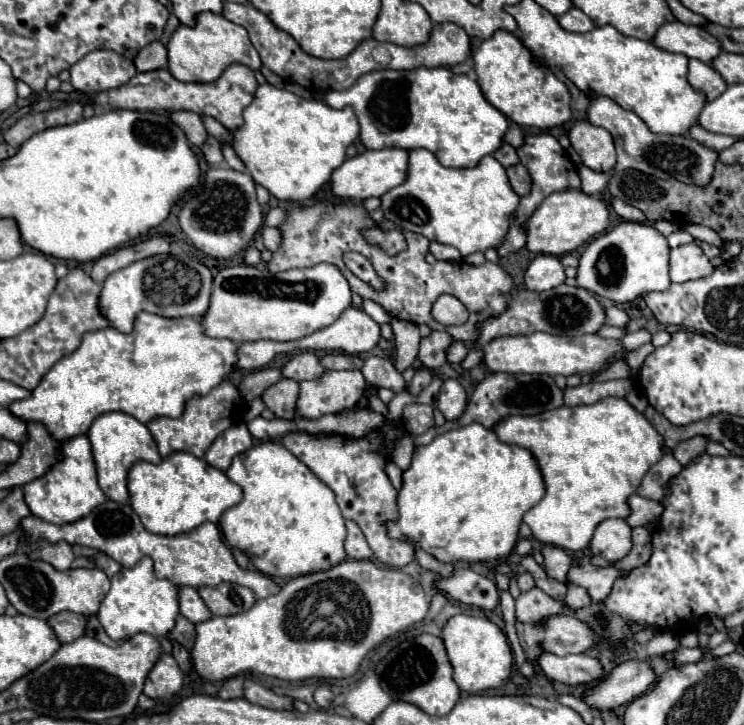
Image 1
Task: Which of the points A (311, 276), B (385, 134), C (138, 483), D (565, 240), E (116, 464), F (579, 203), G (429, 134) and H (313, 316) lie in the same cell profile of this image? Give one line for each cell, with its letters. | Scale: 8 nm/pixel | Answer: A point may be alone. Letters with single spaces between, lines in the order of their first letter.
A H
B G
C
D F
E

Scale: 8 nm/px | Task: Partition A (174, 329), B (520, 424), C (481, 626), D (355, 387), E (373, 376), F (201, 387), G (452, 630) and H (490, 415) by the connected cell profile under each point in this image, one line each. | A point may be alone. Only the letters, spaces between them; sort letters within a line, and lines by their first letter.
A F
B
C G
D
E
H

